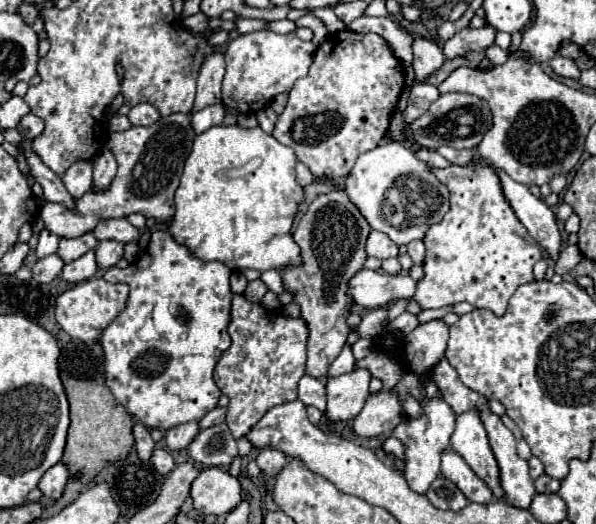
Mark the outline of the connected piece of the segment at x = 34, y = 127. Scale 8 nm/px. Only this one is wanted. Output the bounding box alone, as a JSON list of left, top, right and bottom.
[19,113,43,139]

